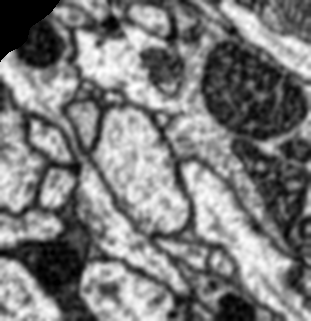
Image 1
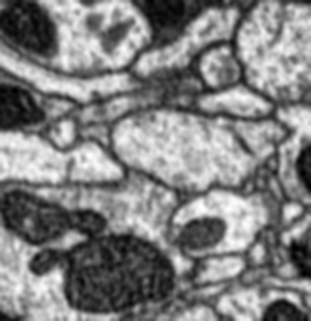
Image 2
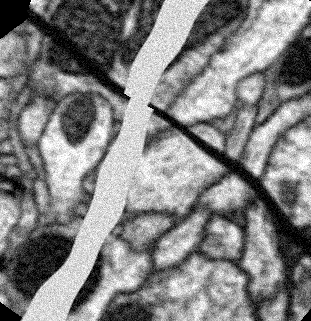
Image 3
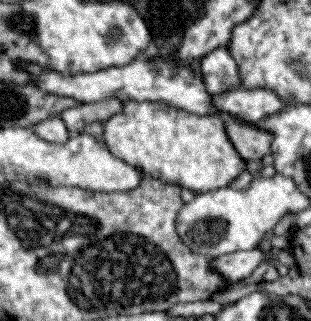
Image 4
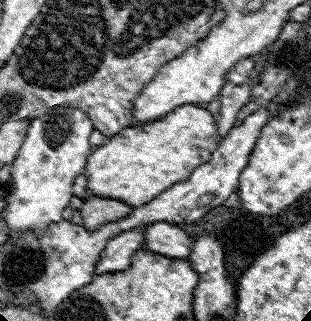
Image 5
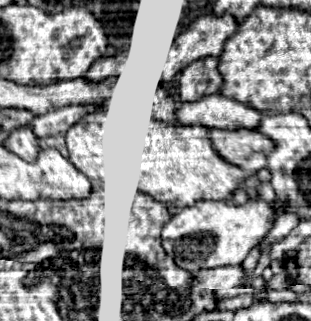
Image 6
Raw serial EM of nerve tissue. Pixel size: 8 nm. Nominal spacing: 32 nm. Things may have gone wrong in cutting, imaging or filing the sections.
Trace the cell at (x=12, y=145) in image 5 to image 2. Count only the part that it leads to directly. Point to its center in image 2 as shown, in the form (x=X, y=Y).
(x=214, y=270)

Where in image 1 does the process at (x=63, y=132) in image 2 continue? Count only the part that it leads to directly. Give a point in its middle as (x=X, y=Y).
(x=221, y=264)

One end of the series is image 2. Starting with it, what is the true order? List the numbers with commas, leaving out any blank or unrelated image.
2, 6, 3, 4, 1, 5

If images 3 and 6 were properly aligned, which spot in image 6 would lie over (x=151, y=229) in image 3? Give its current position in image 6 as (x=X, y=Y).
(x=228, y=144)

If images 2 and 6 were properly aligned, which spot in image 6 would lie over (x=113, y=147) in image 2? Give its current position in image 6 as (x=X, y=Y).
(x=73, y=158)

